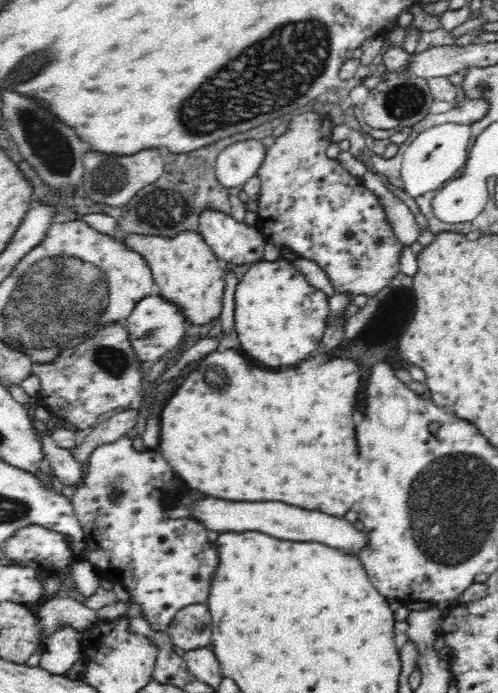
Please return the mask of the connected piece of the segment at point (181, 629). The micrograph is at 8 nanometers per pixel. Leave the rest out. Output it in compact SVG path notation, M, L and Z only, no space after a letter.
M206 604L182 608L167 630L174 646L185 651L211 645L211 615Z

